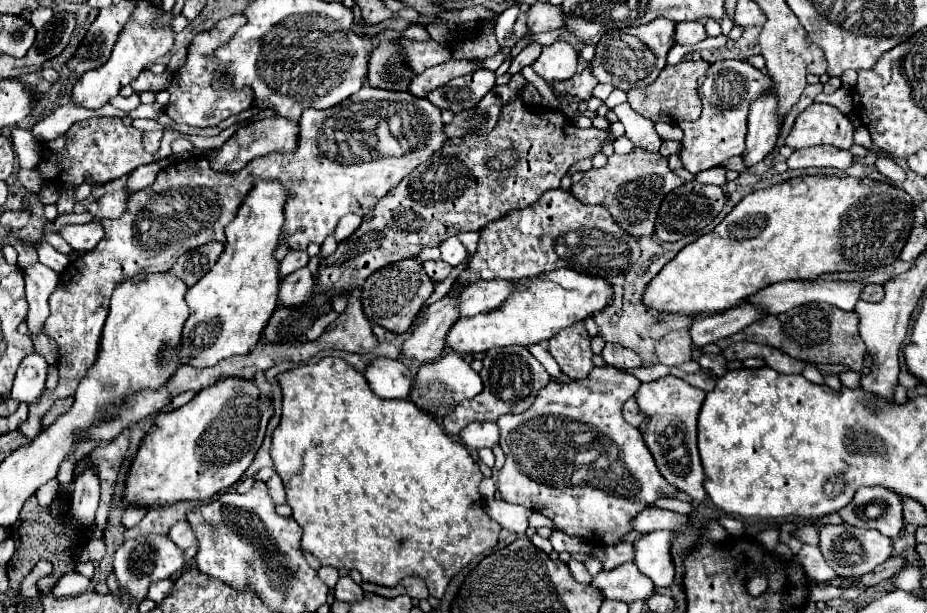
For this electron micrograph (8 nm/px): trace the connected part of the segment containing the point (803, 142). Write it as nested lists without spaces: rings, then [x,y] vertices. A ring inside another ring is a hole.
[[[811,104],[797,116],[785,144],[793,150],[817,144],[831,144],[835,148],[849,150],[853,144],[853,126],[835,106]]]

